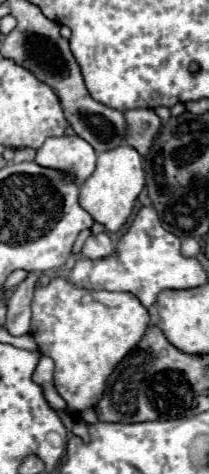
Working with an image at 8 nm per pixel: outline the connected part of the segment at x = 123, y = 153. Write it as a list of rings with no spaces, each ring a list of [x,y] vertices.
[[[121,144],[117,148],[97,154],[95,172],[81,184],[79,204],[83,204],[83,208],[93,216],[95,222],[101,222],[109,232],[117,232],[133,212],[133,204],[143,186],[145,186],[145,172],[141,154],[133,146]]]

